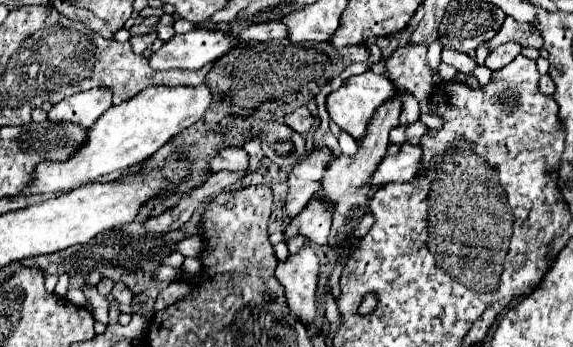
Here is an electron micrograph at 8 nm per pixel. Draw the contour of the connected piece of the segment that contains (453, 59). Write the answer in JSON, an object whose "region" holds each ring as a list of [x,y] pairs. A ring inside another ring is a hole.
{"region":[[[446,49],[444,55],[442,55],[442,61],[448,63],[448,65],[452,65],[452,67],[456,67],[456,71],[464,73],[468,85],[478,87],[478,81],[472,77],[472,71],[474,71],[476,63],[466,53],[460,53],[460,51],[454,51],[454,49]]]}

